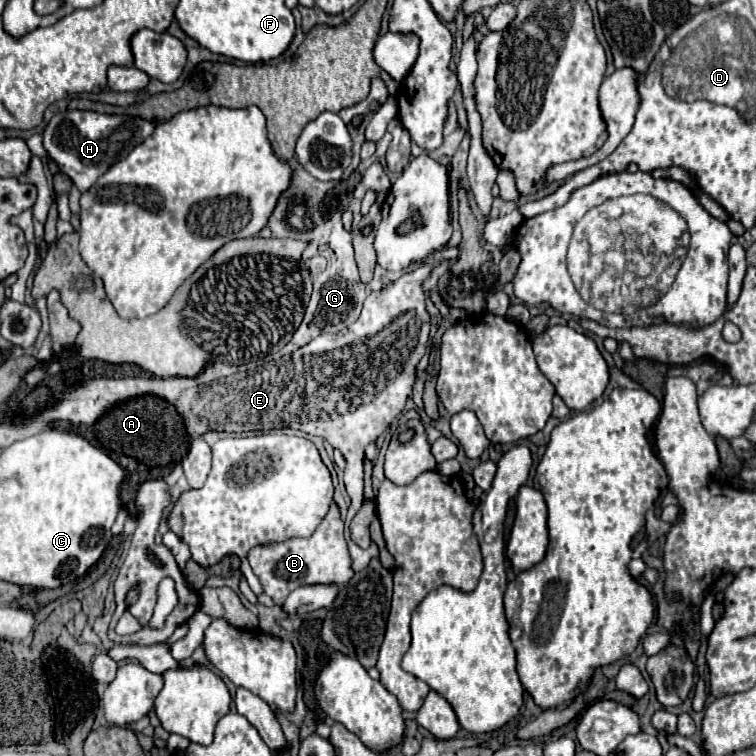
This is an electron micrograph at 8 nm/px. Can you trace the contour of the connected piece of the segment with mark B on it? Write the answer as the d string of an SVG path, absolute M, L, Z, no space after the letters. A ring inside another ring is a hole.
M331 504L329 514L317 526L313 536L309 538L291 538L283 544L269 544L269 546L255 546L249 552L249 564L255 576L261 580L263 590L267 596L273 598L277 606L281 606L291 594L291 590L309 584L337 584L343 586L353 578L351 570L351 556L347 550L347 542L343 536L343 520L335 504Z

